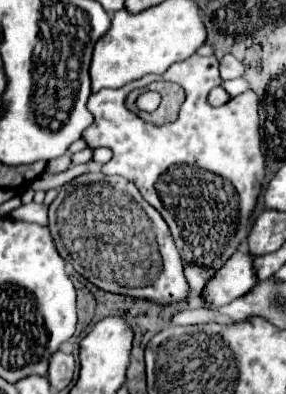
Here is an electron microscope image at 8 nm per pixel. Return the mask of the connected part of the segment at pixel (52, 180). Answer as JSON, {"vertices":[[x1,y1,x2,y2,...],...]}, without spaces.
{"vertices":[[74,165,74,167,70,167,68,171,58,173,58,175,42,173,38,179,32,181,32,189,44,189,44,191,48,191,48,189,58,189,58,187,62,187,64,183,68,183,70,179,74,179,74,177,86,173,86,171,88,171,88,165]]}

